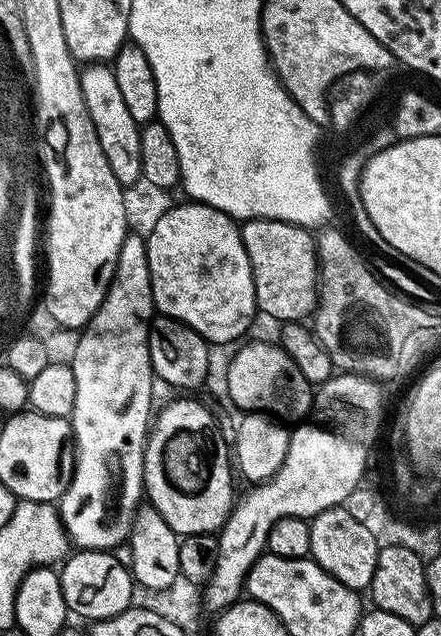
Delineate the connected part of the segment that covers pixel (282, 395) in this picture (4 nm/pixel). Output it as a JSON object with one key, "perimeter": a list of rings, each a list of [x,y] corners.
{"perimeter":[[[253,341],[234,355],[227,371],[229,399],[243,413],[268,413],[287,423],[302,422],[312,414],[314,384],[302,376],[283,347],[271,343]]]}

